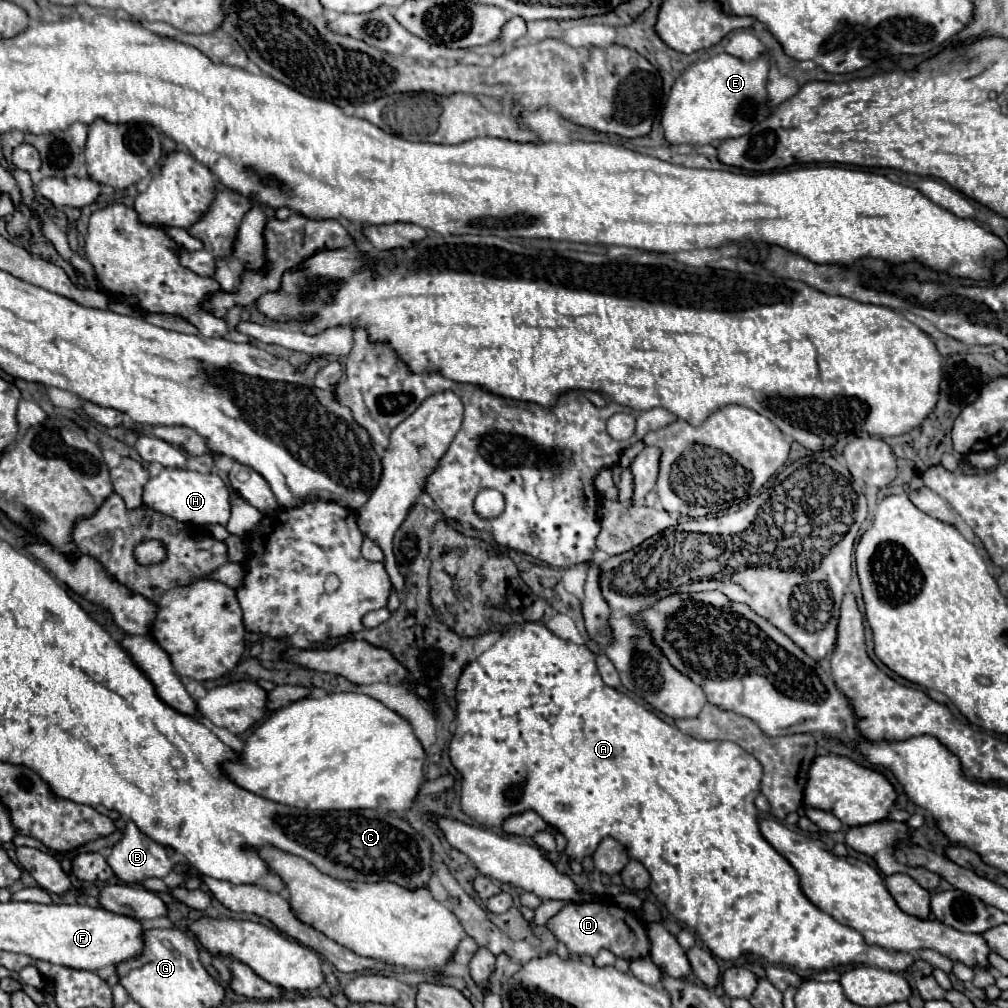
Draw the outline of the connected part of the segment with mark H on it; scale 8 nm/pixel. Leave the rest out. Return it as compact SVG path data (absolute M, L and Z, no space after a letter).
M185 468L163 470L159 476L151 478L143 490L143 504L161 514L177 518L179 522L189 522L197 526L207 524L225 526L231 516L229 490L223 484L223 480L217 474L199 474Z

